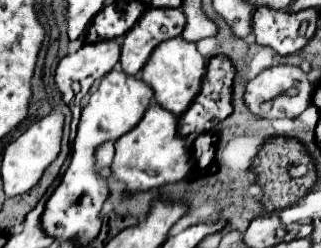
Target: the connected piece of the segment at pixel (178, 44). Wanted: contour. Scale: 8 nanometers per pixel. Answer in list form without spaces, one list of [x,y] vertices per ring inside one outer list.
[[[175,37],[175,39],[159,43],[153,49],[147,65],[141,69],[141,79],[153,89],[153,97],[157,105],[161,105],[163,109],[179,117],[199,93],[205,67],[207,67],[207,61],[195,49],[195,43],[187,43],[181,37]]]

